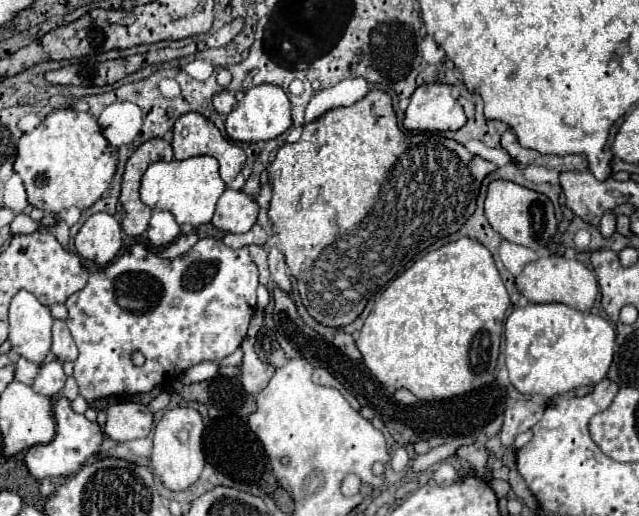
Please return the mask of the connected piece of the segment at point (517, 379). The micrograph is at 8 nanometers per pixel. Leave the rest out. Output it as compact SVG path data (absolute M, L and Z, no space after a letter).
M526 303L524 307L516 307L510 317L506 319L506 325L504 325L504 337L506 337L506 369L510 373L510 383L524 395L530 395L530 397L542 397L542 399L550 399L554 395L560 395L560 393L568 393L568 391L574 391L578 387L584 387L584 385L594 385L598 381L602 381L610 369L610 363L612 363L612 355L614 355L614 327L610 325L610 321L602 319L600 315L592 315L592 313L582 313L582 311L576 311L564 303Z

